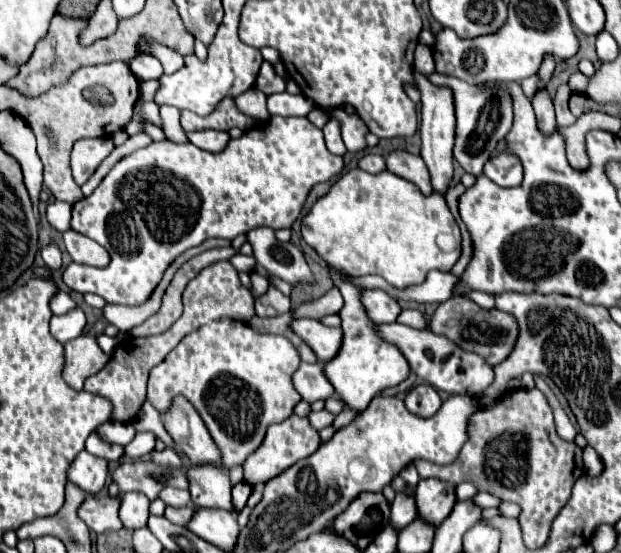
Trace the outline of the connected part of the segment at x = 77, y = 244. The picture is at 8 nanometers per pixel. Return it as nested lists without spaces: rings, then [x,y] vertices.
[[[72,229],[64,231],[64,243],[76,263],[94,265],[94,267],[106,267],[110,263],[108,251],[104,247],[100,247],[96,241],[88,239]]]

